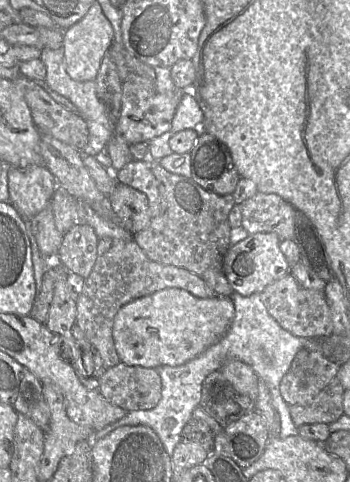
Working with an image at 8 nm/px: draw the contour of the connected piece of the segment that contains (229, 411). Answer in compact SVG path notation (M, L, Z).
M219 370L205 378L200 405L222 428L255 411L254 400L236 392Z

